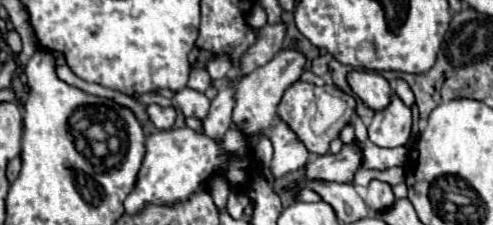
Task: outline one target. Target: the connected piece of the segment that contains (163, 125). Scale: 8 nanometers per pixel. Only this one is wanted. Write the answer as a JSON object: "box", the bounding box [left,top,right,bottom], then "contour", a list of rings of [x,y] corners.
{"box":[148,105,176,129],"contour":[[[148,105],[150,121],[158,129],[170,129],[176,121],[176,109],[174,107],[160,107],[160,105]]]}

